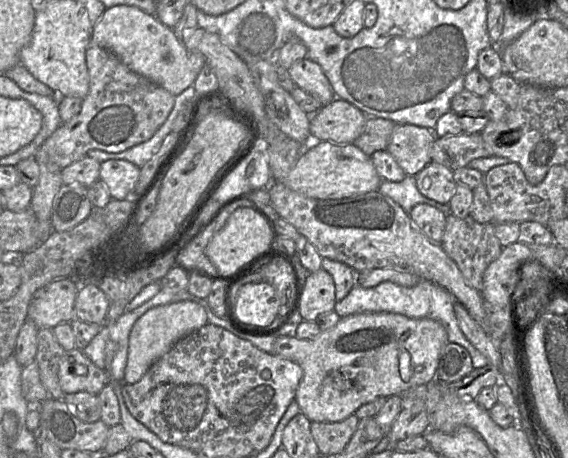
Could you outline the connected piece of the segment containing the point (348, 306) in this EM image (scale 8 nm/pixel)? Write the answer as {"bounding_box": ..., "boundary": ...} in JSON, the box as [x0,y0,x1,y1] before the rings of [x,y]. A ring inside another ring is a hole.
{"bounding_box":[334,280,488,368],"boundary":[[[421,280],[412,287],[385,281],[372,288],[355,285],[343,300],[336,302],[334,311],[340,318],[360,313],[389,312],[414,319],[430,318],[439,321],[447,331],[448,341],[461,345],[469,352],[473,368],[484,367],[488,364],[487,358],[472,345],[458,326],[453,310],[455,301],[455,298],[447,290],[428,280]]]}

